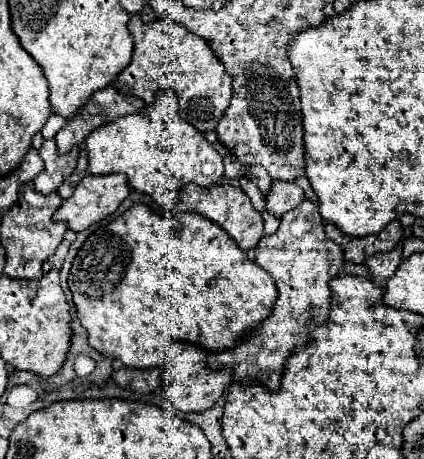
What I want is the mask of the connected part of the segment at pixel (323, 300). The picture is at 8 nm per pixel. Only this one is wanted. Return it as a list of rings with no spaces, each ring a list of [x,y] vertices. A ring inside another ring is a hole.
[[[304,199],[298,209],[286,213],[274,235],[262,237],[256,247],[256,263],[268,271],[278,287],[280,299],[276,301],[270,317],[260,325],[258,333],[244,339],[236,347],[208,355],[210,369],[230,369],[234,381],[240,385],[262,385],[276,393],[280,389],[280,377],[284,363],[294,351],[306,343],[312,327],[322,325],[328,319],[330,305],[330,279],[340,275],[344,265],[342,247],[324,235],[324,221],[318,213],[318,205]]]

